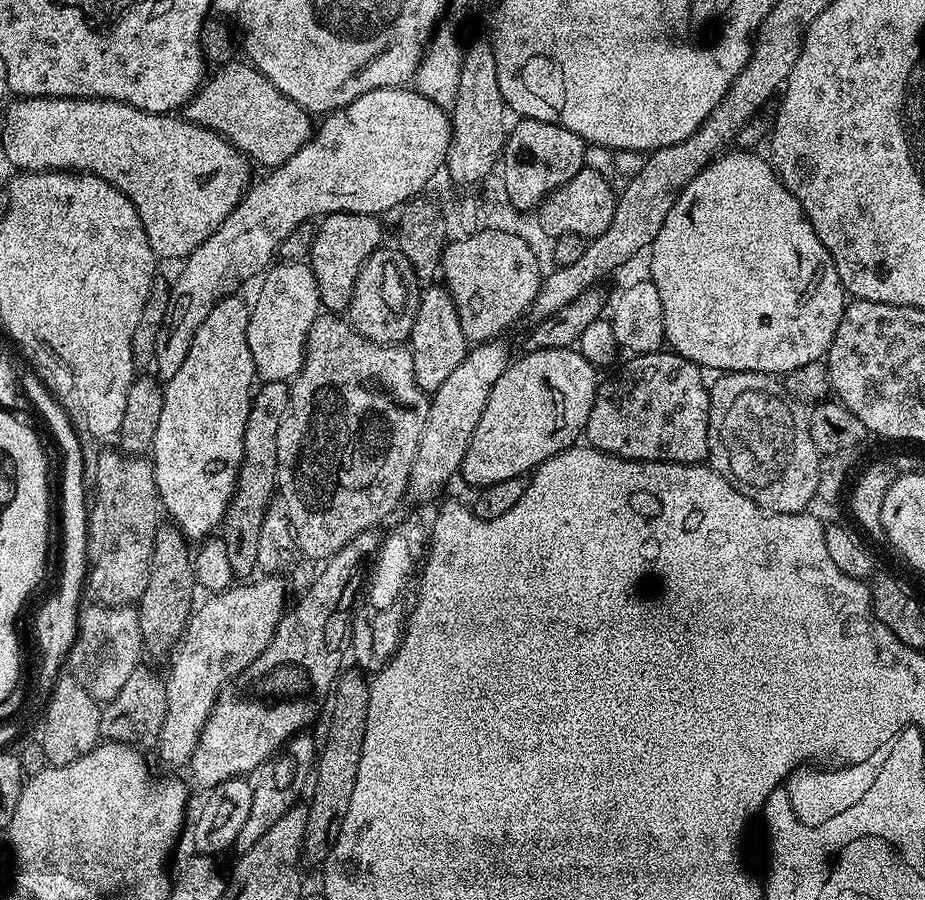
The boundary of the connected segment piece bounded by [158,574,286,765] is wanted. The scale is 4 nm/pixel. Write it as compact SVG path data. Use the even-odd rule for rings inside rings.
M264 574L259 578L261 580L240 582L225 589L224 592L209 595L207 597L209 600L200 609L197 607L188 619L184 635L176 644L174 655L171 657L172 669L164 680L166 722L162 722L158 753L160 752L161 758L168 764L187 765L191 761L194 746L198 746L198 738L206 726L206 718L212 713L212 707L215 706L221 690L239 672L246 670L246 666L250 666L250 662L254 662L254 658L258 658L258 654L262 654L262 650L266 650L266 646L270 646L274 638L278 622L286 611L284 584L280 581L283 579L276 574Z

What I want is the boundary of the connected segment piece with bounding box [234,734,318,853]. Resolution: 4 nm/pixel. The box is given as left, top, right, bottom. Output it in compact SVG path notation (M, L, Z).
M297 734L280 749L276 755L270 757L265 764L261 764L254 773L252 793L254 806L250 806L250 818L246 818L246 826L242 826L242 834L238 834L234 848L237 853L250 850L286 810L297 807L301 803L300 795L305 795L310 784L310 777L314 772L314 765L318 755L318 744L308 737L308 734Z

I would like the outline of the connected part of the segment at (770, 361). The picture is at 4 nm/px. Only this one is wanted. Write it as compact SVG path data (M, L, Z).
M728 150L723 154L716 157L712 163L707 164L699 174L690 182L690 186L686 186L686 190L682 190L678 194L678 198L674 202L674 206L670 206L670 214L666 214L666 222L662 222L662 230L658 230L658 238L654 238L652 247L650 249L650 255L652 255L652 261L649 262L648 268L650 273L650 279L654 286L658 288L659 297L662 298L662 318L665 324L664 339L670 345L671 351L678 353L679 356L685 356L690 362L700 365L701 369L709 370L708 368L720 368L721 373L726 372L766 372L769 374L785 374L790 371L797 370L800 366L820 360L827 357L828 347L832 345L832 339L834 334L838 330L838 324L842 322L842 314L846 307L846 293L844 287L840 285L840 279L838 278L838 270L834 266L834 262L830 258L830 254L826 250L826 246L822 246L822 242L818 238L818 234L814 234L814 226L810 226L810 222L806 218L806 214L802 210L802 206L798 202L798 198L794 198L794 194L790 194L790 190L786 190L786 186L780 181L780 175L776 172L776 169L772 167L771 163L767 159L764 160L755 151L737 151Z

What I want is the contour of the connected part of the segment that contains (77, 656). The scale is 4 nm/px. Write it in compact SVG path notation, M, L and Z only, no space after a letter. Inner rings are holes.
M88 602L81 607L77 618L77 638L72 643L72 648L68 651L66 661L67 675L72 676L98 702L107 702L115 698L120 693L122 686L126 686L126 681L134 670L141 667L142 653L145 651L142 632L139 629L139 614L132 606L119 608L118 606L106 606L95 602Z

